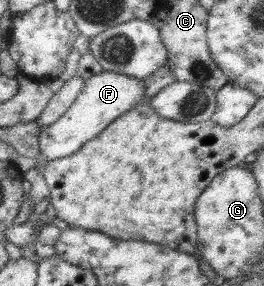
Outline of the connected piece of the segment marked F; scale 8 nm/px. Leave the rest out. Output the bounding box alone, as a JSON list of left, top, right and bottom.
[36,70,147,172]

